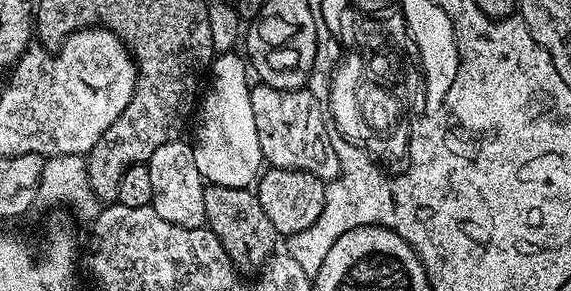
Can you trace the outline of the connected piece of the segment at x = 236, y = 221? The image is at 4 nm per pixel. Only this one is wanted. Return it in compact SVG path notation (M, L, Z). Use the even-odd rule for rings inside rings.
M209 184L204 193L204 209L210 231L216 233L239 272L250 273L246 271L252 270L253 267L261 268L270 256L275 254L274 242L279 242L280 239L278 230L272 225L272 221L268 221L264 209L260 209L260 201L253 190Z

